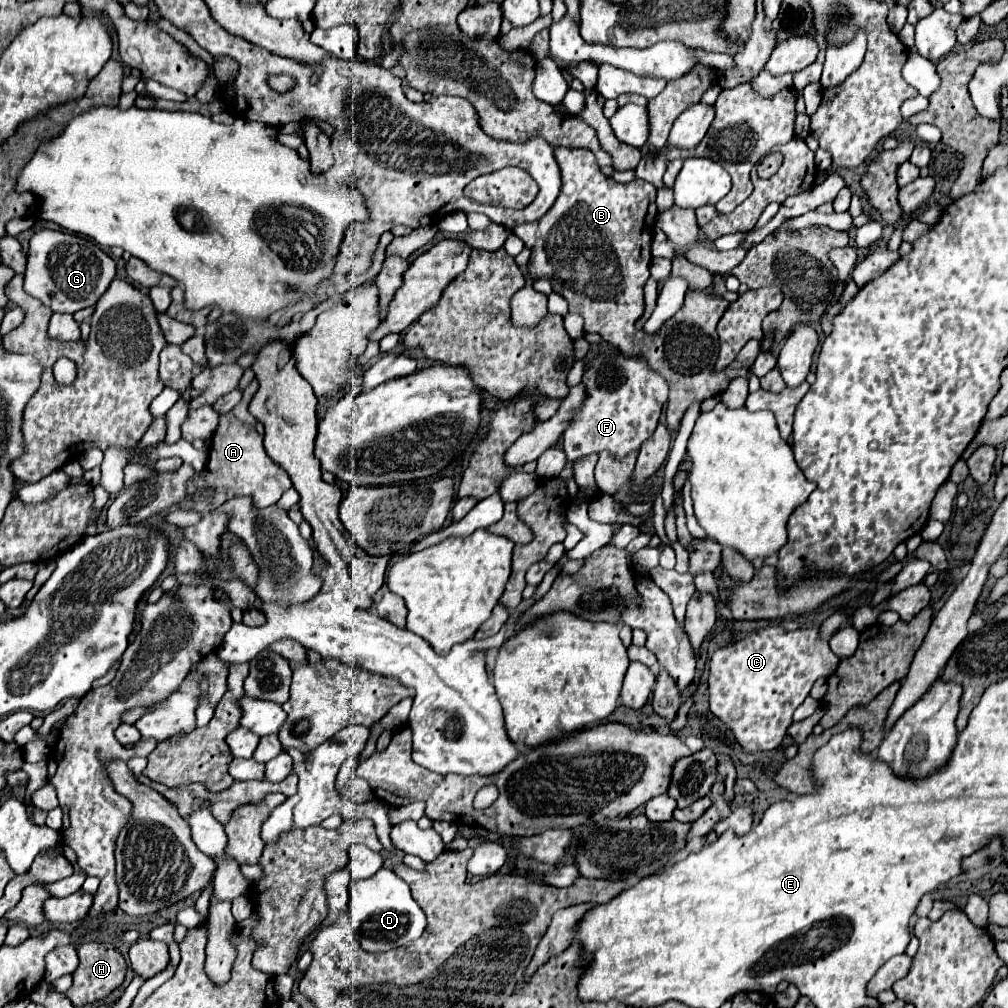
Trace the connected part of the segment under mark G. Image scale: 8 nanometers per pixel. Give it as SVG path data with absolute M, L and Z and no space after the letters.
M42 229L32 235L28 249L28 265L24 273L24 289L40 299L52 313L76 313L96 301L110 287L116 273L114 261L92 243L90 237L56 229Z

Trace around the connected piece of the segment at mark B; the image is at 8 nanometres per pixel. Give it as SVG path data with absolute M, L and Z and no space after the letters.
M554 147L554 157L562 173L562 189L546 213L546 217L524 223L514 229L532 251L528 273L532 279L548 279L552 289L568 301L572 313L580 313L586 323L586 333L598 333L606 343L618 347L626 355L640 353L650 367L660 373L670 385L666 423L668 429L680 425L682 415L694 401L720 395L732 379L748 375L760 341L748 341L738 357L720 373L714 373L718 359L716 325L728 301L714 297L714 287L702 291L688 291L682 309L660 327L658 333L636 329L635 323L644 313L642 287L650 277L650 243L656 211L656 187L648 181L634 179L630 183L616 183L602 175L596 157L588 149Z

